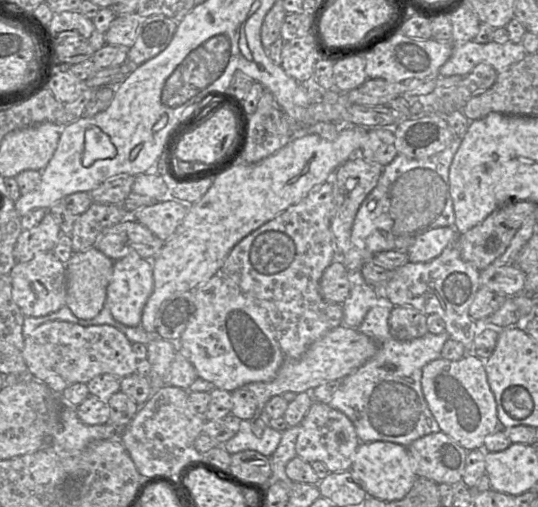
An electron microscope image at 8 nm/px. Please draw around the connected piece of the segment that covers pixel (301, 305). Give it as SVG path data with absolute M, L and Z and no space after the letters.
M331 176L328 181L312 189L300 202L237 243L225 258L219 273L229 283L236 284L250 295L266 311L286 359L299 358L315 340L342 325L342 306L325 300L319 291L320 278L337 255L331 230L333 208Z

